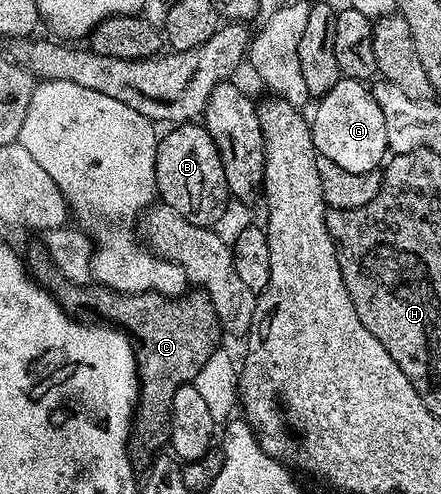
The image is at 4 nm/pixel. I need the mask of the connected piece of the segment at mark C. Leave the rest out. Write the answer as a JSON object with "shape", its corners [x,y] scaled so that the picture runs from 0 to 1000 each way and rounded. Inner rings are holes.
{"shape":[[[93,486],[79,490],[70,502],[70,526],[63,524],[61,545],[75,565],[91,575],[93,585],[104,587],[125,605],[143,634],[154,636],[168,648],[227,648],[281,672],[299,690],[315,779],[311,826],[293,866],[293,929],[304,953],[327,955],[372,913],[365,909],[383,903],[397,794],[406,794],[410,781],[431,779],[440,769],[454,767],[469,729],[497,706],[499,692],[492,690],[506,684],[506,670],[497,640],[488,632],[488,615],[478,615],[469,591],[454,583],[438,583],[399,599],[363,595],[349,587],[317,587],[313,595],[281,595],[245,583],[197,587],[202,583],[156,567],[134,547]]]}

